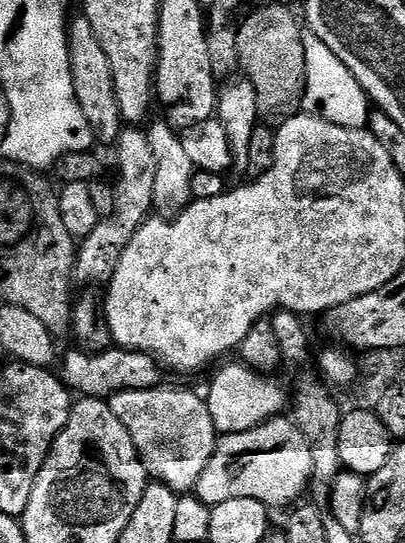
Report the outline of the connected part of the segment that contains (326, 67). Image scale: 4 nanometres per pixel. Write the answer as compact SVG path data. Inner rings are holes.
M308 35L305 36L304 46L306 47L306 91L304 92L303 112L309 117L320 117L324 121L329 121L342 127L351 129L363 129L368 123L368 114L370 112L370 102L364 89L354 79L354 75L322 43L322 39Z

